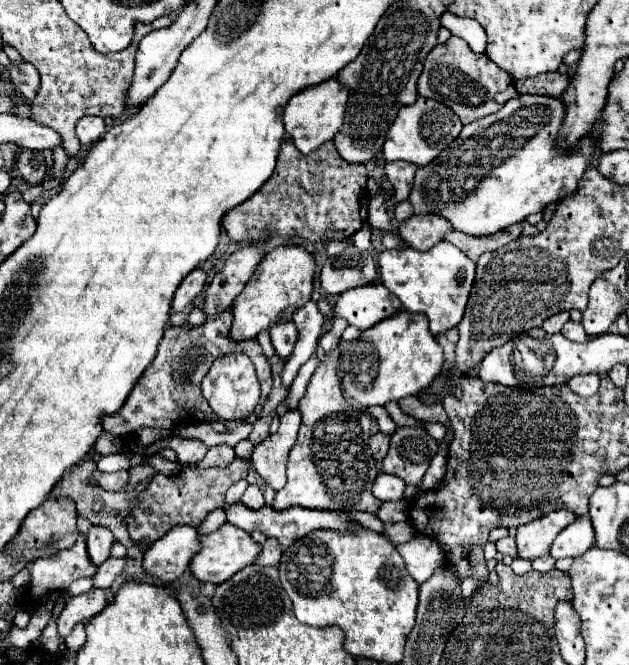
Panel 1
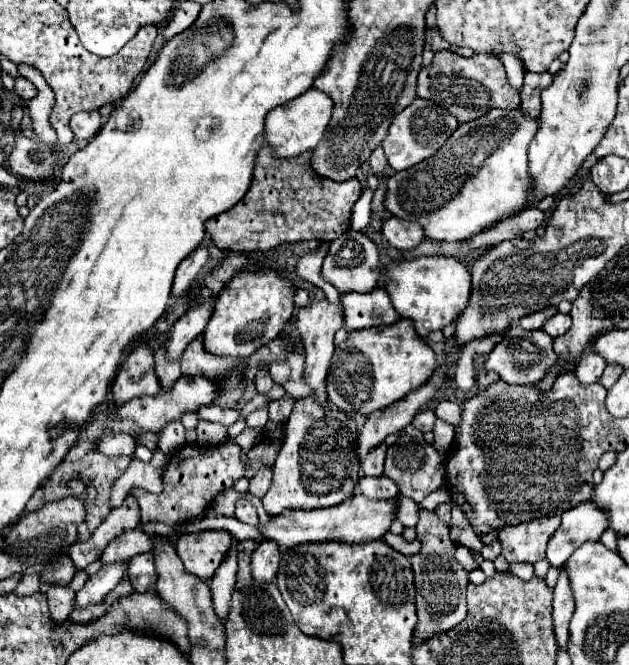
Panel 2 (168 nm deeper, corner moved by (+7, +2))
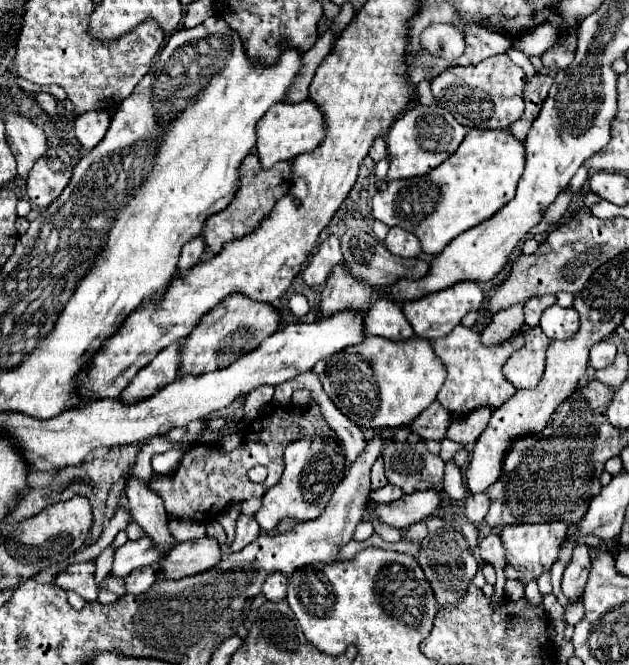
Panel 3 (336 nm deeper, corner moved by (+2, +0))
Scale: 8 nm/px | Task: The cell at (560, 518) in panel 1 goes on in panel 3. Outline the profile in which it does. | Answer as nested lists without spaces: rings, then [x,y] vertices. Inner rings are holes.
[[[564,522],[504,526],[500,532],[500,538],[502,538],[504,550],[506,550],[506,568],[504,568],[506,578],[520,580],[526,584],[530,580],[538,580],[540,574],[550,572],[554,560],[558,558],[558,550],[560,550],[562,542],[566,540],[566,530],[568,530],[568,526]]]

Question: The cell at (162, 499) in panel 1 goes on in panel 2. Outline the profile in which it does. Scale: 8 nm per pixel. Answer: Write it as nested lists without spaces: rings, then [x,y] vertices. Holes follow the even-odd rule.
[[[263,438],[263,442],[249,448],[245,454],[249,466],[245,466],[241,460],[241,456],[243,456],[241,446],[231,440],[221,442],[217,446],[189,446],[189,444],[183,446],[167,462],[167,468],[163,472],[163,492],[161,494],[149,494],[147,490],[131,488],[129,494],[137,500],[139,510],[141,510],[141,524],[153,520],[153,522],[163,522],[173,528],[177,524],[183,524],[183,522],[203,514],[205,508],[215,500],[215,496],[219,492],[231,488],[235,480],[239,480],[241,476],[251,478],[261,464],[273,466],[281,442],[283,440],[279,440],[277,444],[269,444],[269,440]]]

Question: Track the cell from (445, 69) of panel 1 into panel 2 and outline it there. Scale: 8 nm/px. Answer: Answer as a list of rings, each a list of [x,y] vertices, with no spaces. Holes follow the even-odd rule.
[[[441,50],[433,56],[433,62],[419,72],[417,96],[433,100],[447,108],[461,124],[481,118],[491,108],[517,108],[519,92],[509,86],[501,60],[487,54],[475,54],[461,58],[455,52]]]

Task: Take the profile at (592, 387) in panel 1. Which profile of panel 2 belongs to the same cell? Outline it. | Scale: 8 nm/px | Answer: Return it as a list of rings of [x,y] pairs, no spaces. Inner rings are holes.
[[[585,354],[579,362],[577,362],[577,366],[575,366],[575,376],[577,376],[577,380],[581,382],[581,384],[593,384],[593,382],[599,382],[599,378],[601,378],[601,374],[603,374],[603,370],[605,370],[605,360],[601,358],[601,356],[597,356],[597,354]]]

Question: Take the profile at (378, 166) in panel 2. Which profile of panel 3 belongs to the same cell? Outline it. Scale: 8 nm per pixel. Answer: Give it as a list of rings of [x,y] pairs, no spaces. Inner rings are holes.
[[[378,136],[376,140],[374,140],[374,146],[370,148],[370,158],[374,160],[374,162],[380,162],[382,158],[386,158],[388,156],[388,152],[386,152],[386,142],[384,142],[384,138],[382,136]]]

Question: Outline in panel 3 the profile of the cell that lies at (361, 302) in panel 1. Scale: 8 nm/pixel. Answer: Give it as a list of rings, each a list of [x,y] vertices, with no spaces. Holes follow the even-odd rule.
[[[384,296],[376,298],[370,304],[364,326],[366,326],[366,334],[388,338],[394,342],[410,340],[414,336],[414,330],[408,324],[408,320],[404,318],[398,302],[392,298],[384,298]]]

